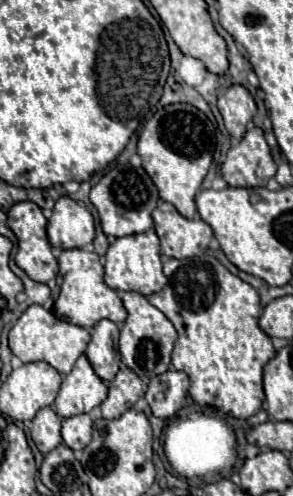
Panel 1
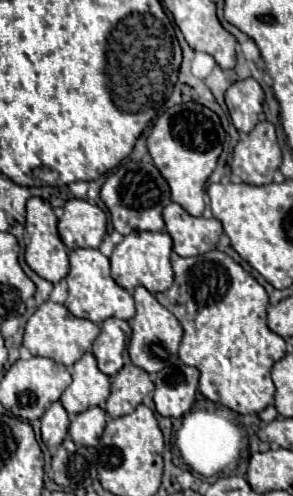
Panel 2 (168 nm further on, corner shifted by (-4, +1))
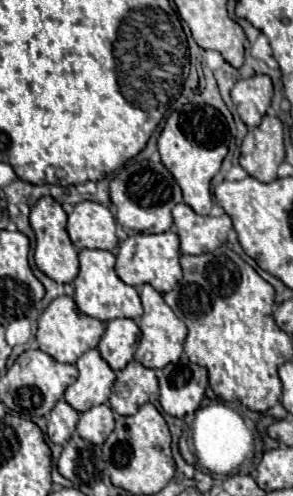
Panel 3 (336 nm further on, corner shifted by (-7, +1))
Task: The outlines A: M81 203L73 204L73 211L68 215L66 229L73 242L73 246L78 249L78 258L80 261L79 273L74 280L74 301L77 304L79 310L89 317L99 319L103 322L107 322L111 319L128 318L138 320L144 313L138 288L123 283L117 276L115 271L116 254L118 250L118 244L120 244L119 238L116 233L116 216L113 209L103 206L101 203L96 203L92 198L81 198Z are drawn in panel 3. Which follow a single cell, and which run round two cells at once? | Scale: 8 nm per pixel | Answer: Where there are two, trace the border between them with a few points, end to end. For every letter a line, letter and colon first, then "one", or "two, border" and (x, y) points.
A: two, border (79, 251), (83, 248), (93, 248), (114, 252)

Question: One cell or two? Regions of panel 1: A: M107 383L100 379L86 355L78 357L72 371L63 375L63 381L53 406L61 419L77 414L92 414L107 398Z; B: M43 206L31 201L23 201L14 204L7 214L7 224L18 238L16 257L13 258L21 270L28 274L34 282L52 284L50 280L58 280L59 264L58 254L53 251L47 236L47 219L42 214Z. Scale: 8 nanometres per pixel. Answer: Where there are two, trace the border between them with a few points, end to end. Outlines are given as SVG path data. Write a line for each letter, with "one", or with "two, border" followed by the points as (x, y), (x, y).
A: one
B: one

